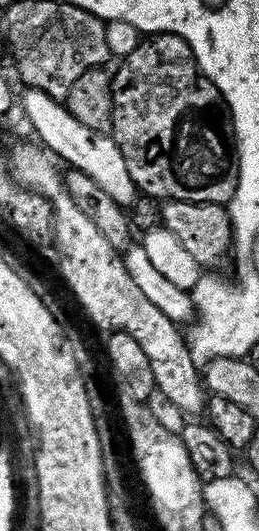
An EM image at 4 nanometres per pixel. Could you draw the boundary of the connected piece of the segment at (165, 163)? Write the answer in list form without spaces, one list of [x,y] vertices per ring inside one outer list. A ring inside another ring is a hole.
[[[158,32],[149,34],[137,43],[129,54],[123,57],[117,72],[112,73],[113,77],[113,132],[125,135],[123,139],[124,147],[121,153],[127,162],[127,170],[131,174],[133,183],[146,197],[158,202],[167,200],[186,200],[187,202],[199,202],[200,204],[224,204],[228,205],[229,199],[235,194],[237,189],[237,179],[239,178],[239,166],[237,165],[237,137],[233,130],[233,121],[225,107],[225,99],[221,97],[221,91],[204,76],[201,67],[197,65],[197,60],[193,56],[191,46],[182,38],[174,33]],[[169,140],[170,152],[166,156],[152,156],[148,152],[149,144],[165,144]]]

